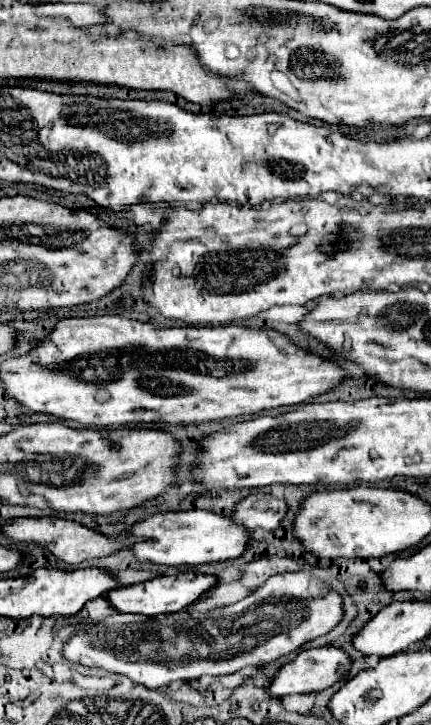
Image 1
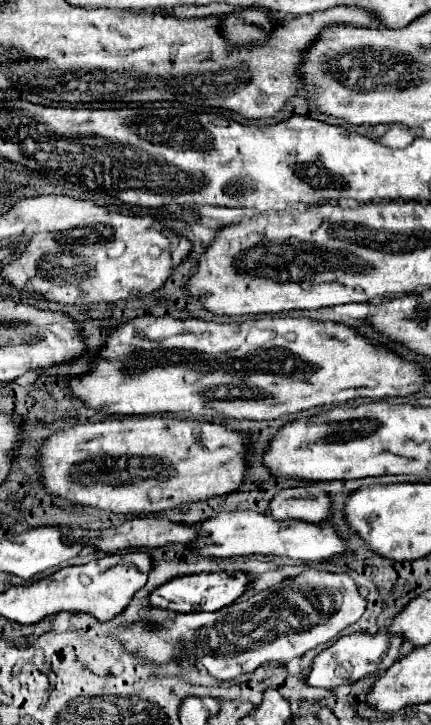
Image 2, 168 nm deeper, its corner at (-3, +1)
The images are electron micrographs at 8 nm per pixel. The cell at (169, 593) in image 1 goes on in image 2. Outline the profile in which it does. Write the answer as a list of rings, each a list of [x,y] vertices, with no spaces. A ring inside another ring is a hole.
[[[202,572],[202,574],[188,574],[174,578],[150,594],[152,608],[164,608],[174,612],[214,612],[224,606],[230,606],[238,600],[248,588],[252,578],[244,572]]]

